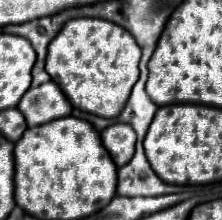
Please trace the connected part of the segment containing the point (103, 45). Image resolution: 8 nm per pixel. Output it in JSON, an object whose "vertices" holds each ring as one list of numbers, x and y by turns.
{"vertices":[[74,18,50,42,46,70,74,108,102,118,116,118,138,80,138,60,140,46,122,26,104,18]]}

